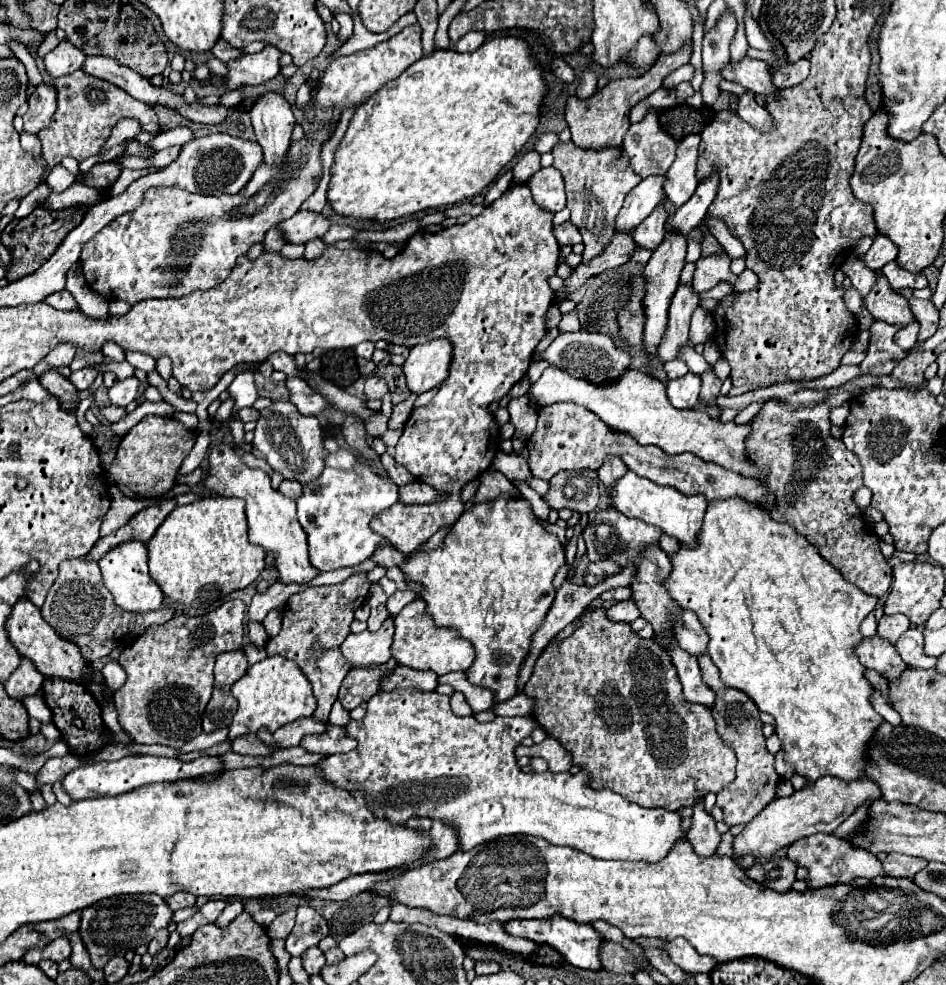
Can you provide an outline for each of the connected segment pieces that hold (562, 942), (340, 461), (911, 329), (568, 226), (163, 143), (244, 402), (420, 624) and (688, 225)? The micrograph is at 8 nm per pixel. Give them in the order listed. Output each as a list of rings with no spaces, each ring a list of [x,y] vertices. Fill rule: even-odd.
[[[554,917],[554,921],[550,921],[550,919],[508,921],[508,923],[504,923],[504,931],[508,935],[524,937],[524,939],[536,941],[540,945],[550,945],[550,947],[558,949],[568,963],[578,965],[582,969],[600,969],[602,967],[600,959],[598,959],[598,945],[600,945],[602,937],[592,929],[592,925],[580,925],[580,923],[566,919],[566,917]]]
[[[340,449],[338,453],[330,453],[326,457],[326,467],[334,467],[334,469],[352,469],[356,463],[356,455],[348,449]]]
[[[914,321],[912,325],[902,327],[902,329],[894,335],[894,343],[896,343],[898,347],[902,347],[904,351],[908,351],[908,349],[916,343],[916,339],[918,339],[918,331],[920,331],[920,325]]]
[[[570,221],[556,227],[556,239],[560,241],[560,245],[576,245],[576,243],[582,243],[582,237],[580,237],[578,229]]]
[[[176,127],[176,129],[170,129],[166,133],[160,133],[156,135],[152,141],[150,141],[150,147],[154,151],[160,151],[160,149],[166,149],[166,147],[172,147],[172,145],[186,145],[190,139],[194,137],[192,129],[190,127]]]
[[[253,370],[238,373],[236,379],[228,387],[228,393],[234,399],[234,409],[232,409],[232,417],[230,417],[230,425],[228,427],[230,427],[230,431],[234,435],[234,443],[238,443],[246,451],[250,451],[250,445],[244,443],[244,439],[242,439],[244,437],[244,431],[236,431],[236,425],[242,427],[242,421],[238,417],[238,411],[244,409],[244,407],[252,407],[258,401],[258,397],[260,397],[258,395],[258,389],[256,389],[256,385],[252,381],[252,377],[254,377]]]
[[[414,599],[394,617],[394,643],[392,657],[398,665],[406,665],[418,671],[434,671],[436,675],[446,675],[450,671],[464,671],[474,661],[474,649],[470,641],[456,637],[452,629],[440,629],[434,625],[432,617],[426,613],[426,601]]]
[[[714,169],[696,189],[694,197],[686,201],[686,205],[682,205],[676,215],[668,221],[668,227],[676,227],[676,231],[680,233],[690,233],[708,213],[708,207],[712,205],[716,193],[718,193],[718,185],[720,185],[720,173]]]

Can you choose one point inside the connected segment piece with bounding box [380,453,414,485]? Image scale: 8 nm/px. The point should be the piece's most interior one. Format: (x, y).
(400, 476)

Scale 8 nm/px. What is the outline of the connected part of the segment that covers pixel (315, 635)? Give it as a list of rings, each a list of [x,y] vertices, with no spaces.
[[[366,573],[352,575],[344,583],[326,585],[326,587],[306,587],[304,591],[292,595],[282,613],[282,631],[276,637],[270,637],[266,643],[266,651],[254,647],[252,643],[246,645],[242,651],[248,659],[248,665],[262,661],[268,655],[282,655],[284,659],[296,661],[296,665],[306,673],[308,681],[314,687],[314,695],[318,699],[318,709],[314,711],[312,719],[326,721],[330,715],[330,707],[336,701],[338,689],[346,673],[350,671],[348,661],[344,661],[342,653],[338,651],[344,637],[350,633],[350,623],[354,621],[354,611],[366,601],[368,597],[368,579]]]

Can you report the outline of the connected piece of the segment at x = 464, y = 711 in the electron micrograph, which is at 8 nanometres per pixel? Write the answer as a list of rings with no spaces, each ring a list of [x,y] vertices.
[[[456,693],[452,695],[452,711],[458,715],[458,717],[470,717],[474,711],[470,707],[470,703],[466,701],[466,697],[462,693]]]

